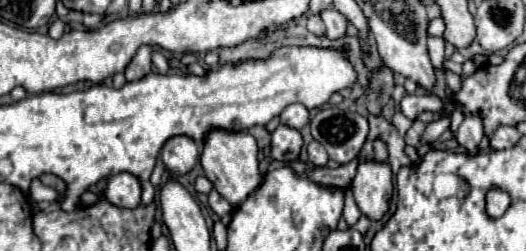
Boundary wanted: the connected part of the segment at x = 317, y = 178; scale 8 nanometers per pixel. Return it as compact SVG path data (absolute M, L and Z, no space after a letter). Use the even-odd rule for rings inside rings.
M351 160L349 164L343 164L339 168L329 168L323 172L317 172L317 168L311 168L307 178L321 184L321 186L339 186L339 188L349 188L351 180L355 178L355 170L357 170L359 160Z

